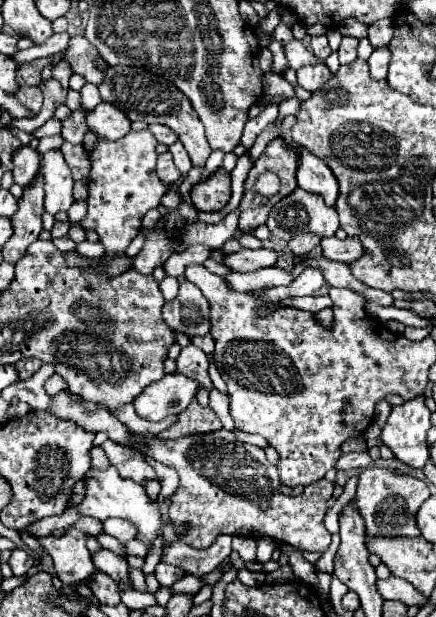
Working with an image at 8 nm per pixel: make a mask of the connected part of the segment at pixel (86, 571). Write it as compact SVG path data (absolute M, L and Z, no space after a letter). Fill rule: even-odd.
M80 516L80 520L66 528L60 538L46 536L40 538L40 544L50 552L54 560L54 568L62 584L76 584L90 578L96 570L92 562L92 554L86 548L86 540L90 536L98 536L102 532L102 522L92 516Z

